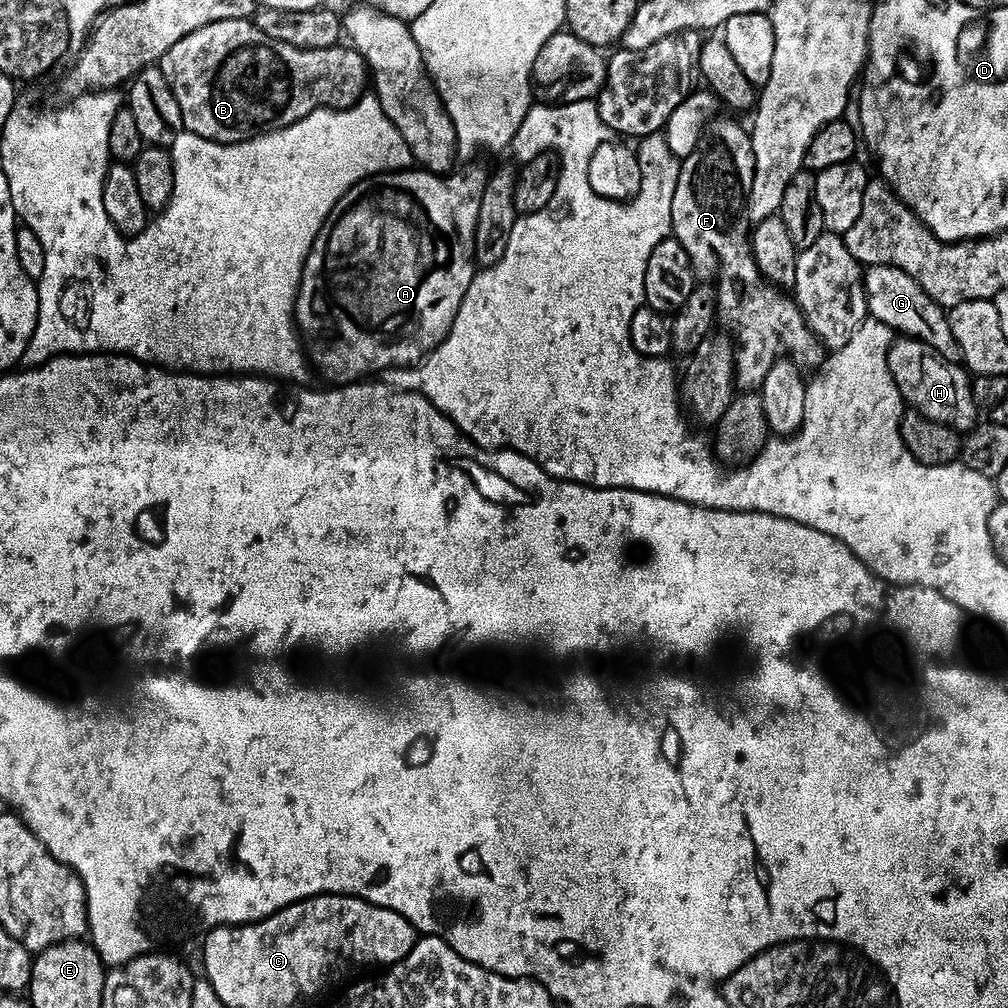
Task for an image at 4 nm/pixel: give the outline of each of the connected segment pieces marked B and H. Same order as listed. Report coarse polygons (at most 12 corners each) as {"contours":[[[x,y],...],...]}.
{"contours":[[[210,22],[158,61],[184,131],[219,144],[349,108],[370,80],[318,50]],[[893,339],[890,374],[909,409],[964,434],[969,373],[921,340]]]}

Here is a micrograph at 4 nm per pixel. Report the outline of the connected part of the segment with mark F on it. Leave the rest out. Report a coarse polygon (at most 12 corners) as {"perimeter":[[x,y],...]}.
{"perimeter":[[717,118],[676,174],[672,236],[714,282],[735,387],[826,356],[765,280],[749,129]]}

